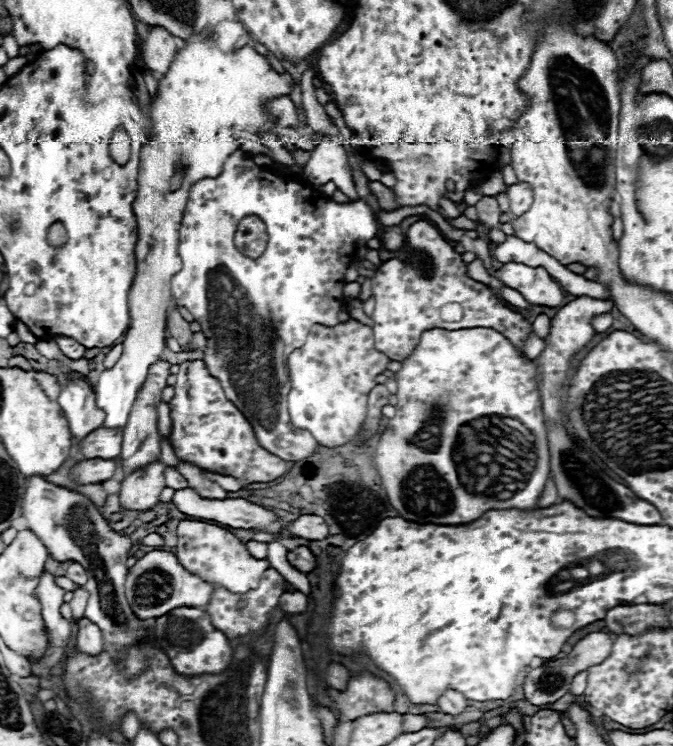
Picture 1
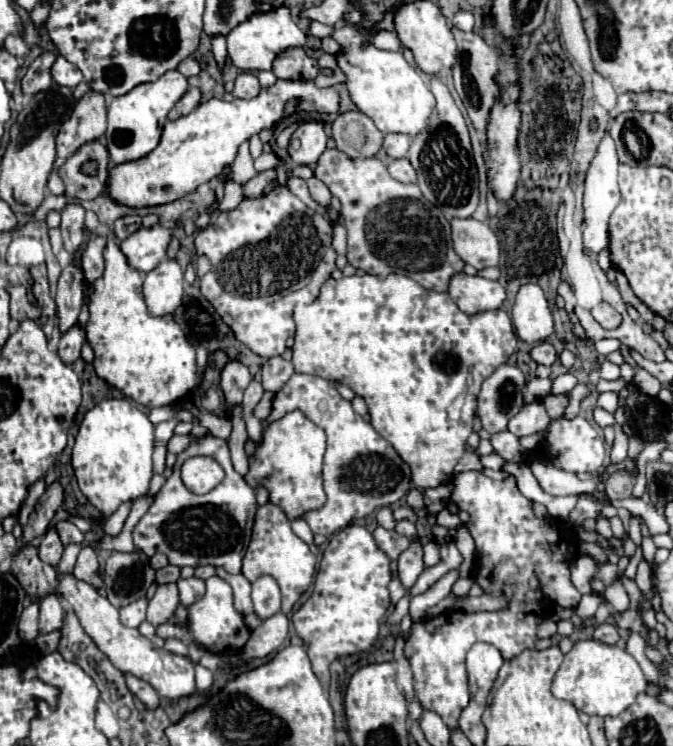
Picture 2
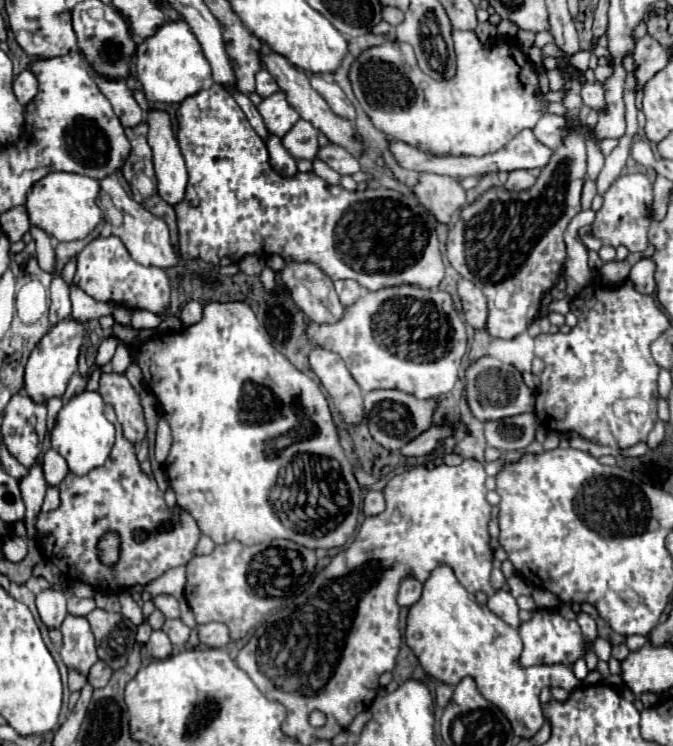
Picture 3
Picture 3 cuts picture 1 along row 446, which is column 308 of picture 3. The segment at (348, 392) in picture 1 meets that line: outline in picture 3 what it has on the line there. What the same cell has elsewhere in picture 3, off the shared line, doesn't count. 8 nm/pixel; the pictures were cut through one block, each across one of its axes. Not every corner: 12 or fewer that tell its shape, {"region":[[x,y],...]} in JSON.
{"region":[[364,292],[310,324],[364,392],[454,388],[466,326],[450,294]]}

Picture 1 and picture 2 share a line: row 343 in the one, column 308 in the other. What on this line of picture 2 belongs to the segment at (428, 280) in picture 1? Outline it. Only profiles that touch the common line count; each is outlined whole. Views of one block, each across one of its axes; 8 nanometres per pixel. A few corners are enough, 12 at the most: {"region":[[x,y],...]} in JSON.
{"region":[[294,374],[264,428],[294,410],[328,436],[314,534],[396,504],[408,464],[328,380]]}

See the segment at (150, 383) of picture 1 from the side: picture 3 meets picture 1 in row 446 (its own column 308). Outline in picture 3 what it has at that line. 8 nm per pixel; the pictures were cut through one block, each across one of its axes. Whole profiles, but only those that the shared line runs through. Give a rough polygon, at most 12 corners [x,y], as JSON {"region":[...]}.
{"region":[[300,118],[282,144],[296,160],[314,160],[318,130]]}

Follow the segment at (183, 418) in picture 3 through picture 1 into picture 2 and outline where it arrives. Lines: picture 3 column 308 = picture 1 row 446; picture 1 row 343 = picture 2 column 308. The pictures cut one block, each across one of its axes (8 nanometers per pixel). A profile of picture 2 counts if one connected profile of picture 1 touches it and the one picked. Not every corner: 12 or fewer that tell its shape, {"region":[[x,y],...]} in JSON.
{"region":[[272,422],[244,476],[290,520],[326,502],[326,434]]}

